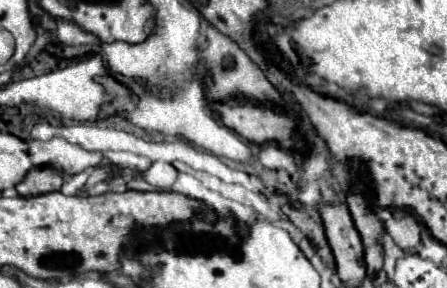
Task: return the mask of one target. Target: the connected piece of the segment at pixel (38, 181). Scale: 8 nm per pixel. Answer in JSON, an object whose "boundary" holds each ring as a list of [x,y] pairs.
{"boundary":[[[34,168],[26,178],[16,186],[18,196],[40,196],[48,192],[56,192],[62,186],[62,176],[54,168]]]}

